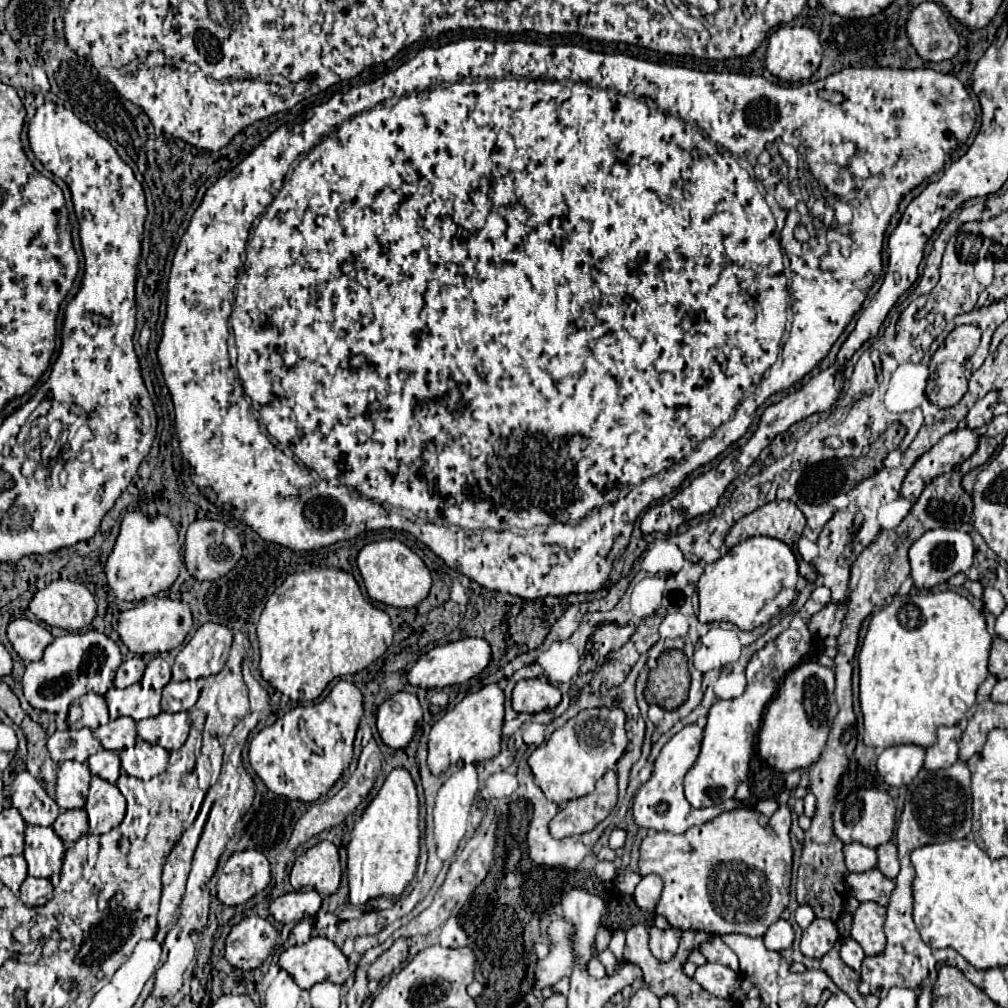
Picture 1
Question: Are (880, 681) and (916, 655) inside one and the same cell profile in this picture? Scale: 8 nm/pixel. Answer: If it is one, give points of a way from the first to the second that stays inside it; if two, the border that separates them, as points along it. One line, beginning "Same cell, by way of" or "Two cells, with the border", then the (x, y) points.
Same cell, by way of (895, 675)

